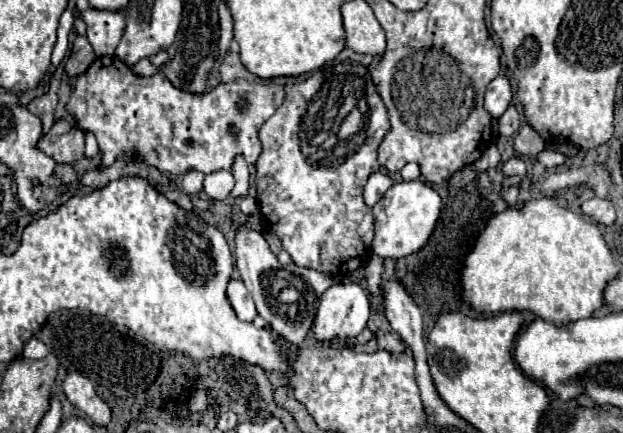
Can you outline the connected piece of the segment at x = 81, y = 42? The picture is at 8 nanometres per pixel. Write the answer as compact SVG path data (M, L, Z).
M78 36L74 40L74 46L72 46L70 56L66 60L66 74L68 76L82 74L94 60L96 60L96 54L94 54L88 38L86 36Z

